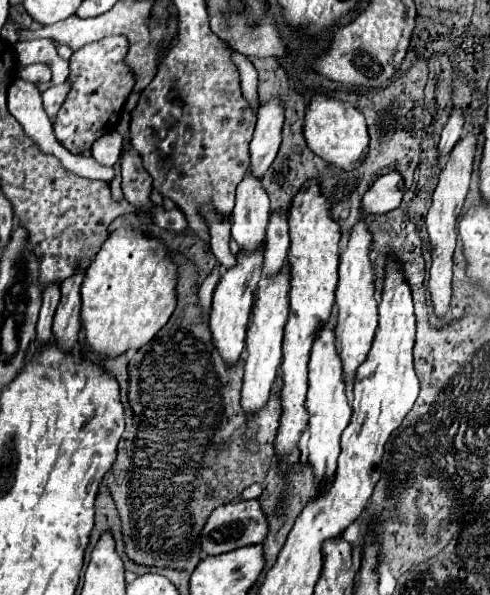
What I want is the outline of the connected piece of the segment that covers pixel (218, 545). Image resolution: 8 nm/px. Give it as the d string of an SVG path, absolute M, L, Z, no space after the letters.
M241 500L237 504L223 504L211 512L201 530L201 550L207 556L217 556L243 548L249 544L261 544L267 534L267 522L257 500Z

